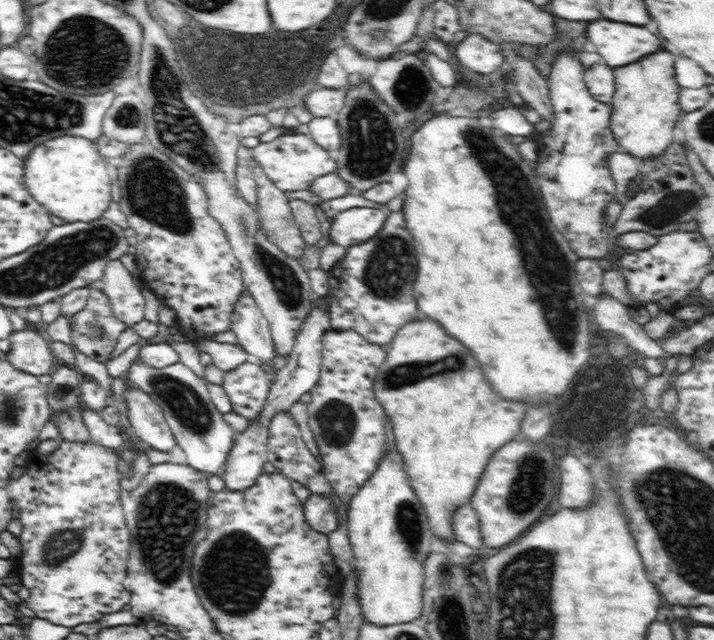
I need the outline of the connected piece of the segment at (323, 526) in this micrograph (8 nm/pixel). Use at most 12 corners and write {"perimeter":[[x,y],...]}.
{"perimeter":[[324,495],[304,502],[304,516],[326,535],[338,528],[335,507]]}

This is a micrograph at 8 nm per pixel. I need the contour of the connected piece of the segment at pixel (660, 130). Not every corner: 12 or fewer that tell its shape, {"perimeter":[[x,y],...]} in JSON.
{"perimeter":[[674,56],[613,69],[609,130],[640,160],[674,140]]}

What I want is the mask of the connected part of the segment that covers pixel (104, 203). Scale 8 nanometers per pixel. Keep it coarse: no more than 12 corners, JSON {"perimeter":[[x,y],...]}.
{"perimeter":[[86,138],[23,160],[30,195],[66,223],[100,219],[112,176]]}

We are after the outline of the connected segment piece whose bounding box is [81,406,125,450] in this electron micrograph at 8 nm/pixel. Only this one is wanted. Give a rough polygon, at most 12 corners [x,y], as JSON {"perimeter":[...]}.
{"perimeter":[[82,406],[83,423],[93,442],[116,450],[124,447],[119,425]]}

